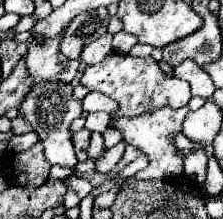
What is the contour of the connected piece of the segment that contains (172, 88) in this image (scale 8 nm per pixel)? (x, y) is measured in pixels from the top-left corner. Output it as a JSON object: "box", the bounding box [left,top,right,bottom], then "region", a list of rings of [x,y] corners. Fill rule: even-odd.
{"box":[80,53,190,121],"region":[[[110,53],[102,63],[96,63],[84,69],[80,77],[80,85],[88,87],[90,91],[104,93],[118,103],[118,109],[112,113],[112,121],[120,117],[136,117],[144,111],[152,111],[164,105],[178,109],[182,105],[188,105],[190,101],[190,85],[184,83],[182,79],[164,75],[152,57],[132,57],[132,55]]]}

